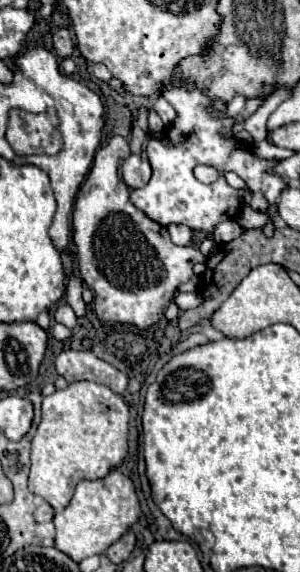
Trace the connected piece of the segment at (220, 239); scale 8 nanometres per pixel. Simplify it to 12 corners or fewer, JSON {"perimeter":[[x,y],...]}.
{"perimeter":[[227,220],[215,228],[213,240],[227,244],[241,236],[235,220]]}

